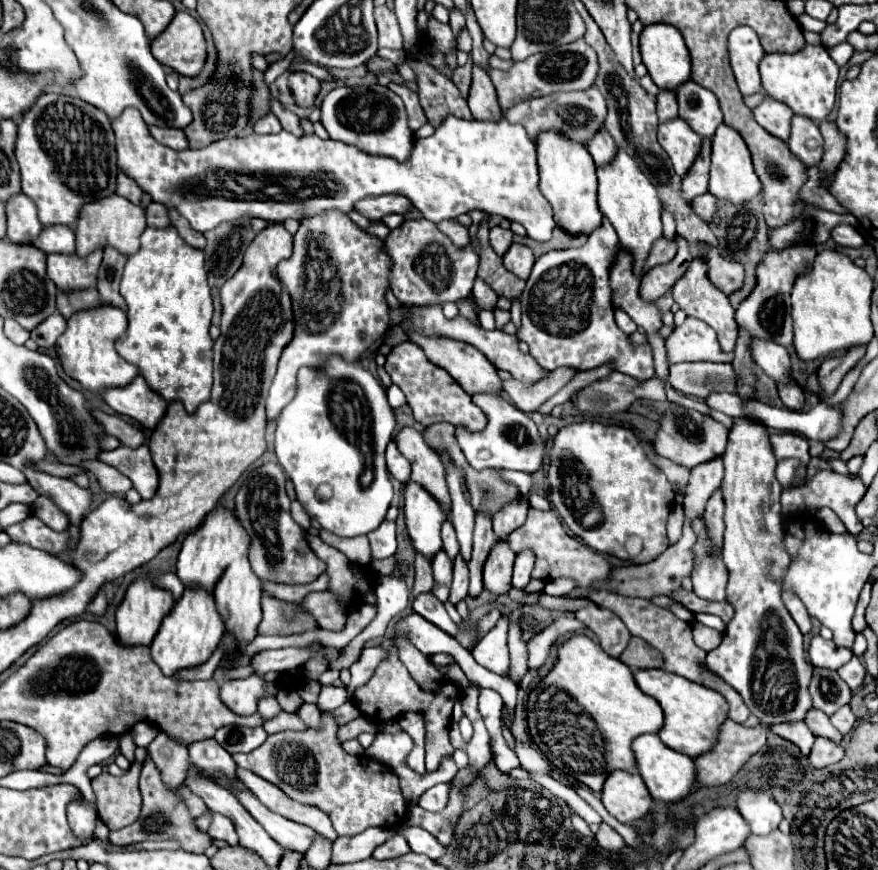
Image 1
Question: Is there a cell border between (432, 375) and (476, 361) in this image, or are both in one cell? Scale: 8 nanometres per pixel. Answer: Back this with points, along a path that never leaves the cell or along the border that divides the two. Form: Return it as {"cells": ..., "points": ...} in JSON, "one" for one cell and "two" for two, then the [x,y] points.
{"cells":"two","points":[[408,340],[422,347],[430,362],[446,370],[466,392],[473,395]]}

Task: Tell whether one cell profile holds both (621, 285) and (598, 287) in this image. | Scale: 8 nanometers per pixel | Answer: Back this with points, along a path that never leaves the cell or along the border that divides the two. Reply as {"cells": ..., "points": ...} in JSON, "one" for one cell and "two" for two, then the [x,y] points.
{"cells":"two","points":[[615,309],[613,309],[611,301],[612,289],[610,288],[609,275],[610,266],[613,266],[614,258],[617,257],[619,245]]}

